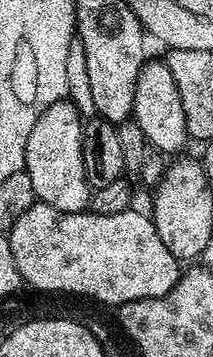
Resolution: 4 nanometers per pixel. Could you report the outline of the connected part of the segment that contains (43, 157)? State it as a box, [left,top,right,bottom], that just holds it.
[25,99,92,214]

